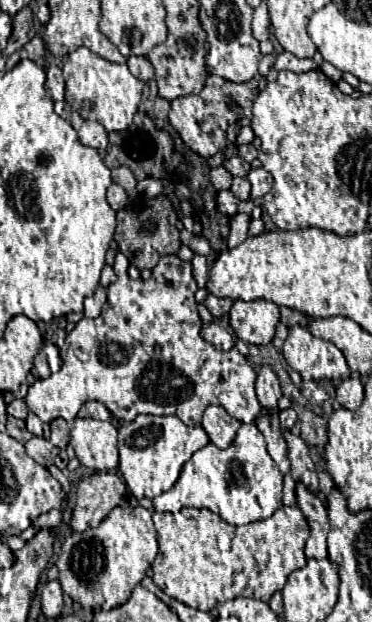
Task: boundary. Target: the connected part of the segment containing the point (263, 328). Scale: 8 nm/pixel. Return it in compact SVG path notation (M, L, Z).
M265 299L235 301L229 311L229 325L245 343L271 343L277 323L279 307Z

